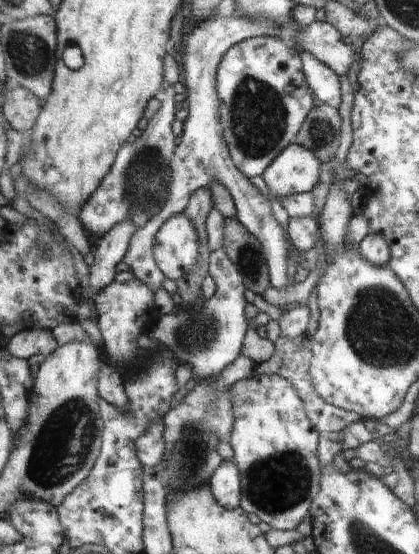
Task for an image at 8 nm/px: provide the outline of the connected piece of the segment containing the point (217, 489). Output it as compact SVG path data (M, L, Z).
M233 461L223 463L214 471L210 482L211 493L223 509L239 507L241 486L239 472Z

